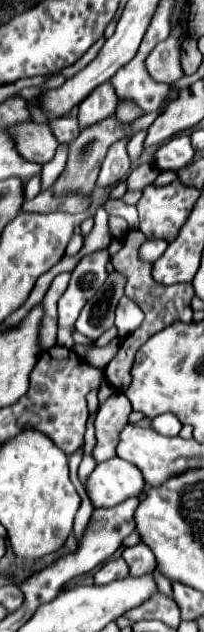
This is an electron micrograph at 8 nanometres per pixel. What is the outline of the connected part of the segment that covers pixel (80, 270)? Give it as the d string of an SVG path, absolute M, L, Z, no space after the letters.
M97 250L81 258L81 262L75 266L71 274L71 282L63 296L57 302L57 314L59 314L59 332L57 332L57 344L59 346L73 346L73 326L79 318L81 308L87 304L87 300L103 286L107 280L107 264L111 256L107 250Z

